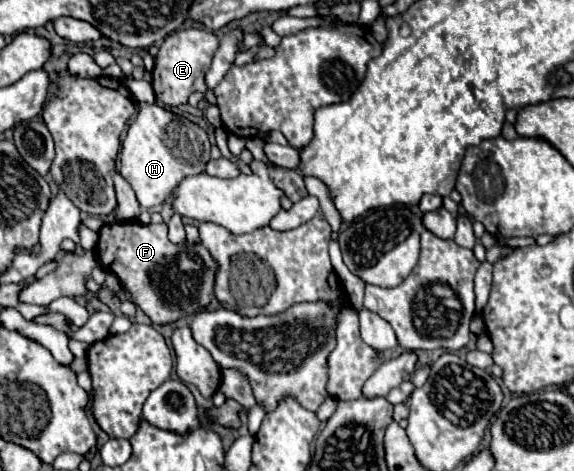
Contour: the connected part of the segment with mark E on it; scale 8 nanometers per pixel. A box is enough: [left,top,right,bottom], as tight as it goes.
[152,28,218,106]

